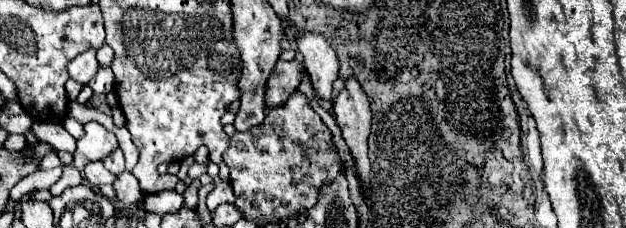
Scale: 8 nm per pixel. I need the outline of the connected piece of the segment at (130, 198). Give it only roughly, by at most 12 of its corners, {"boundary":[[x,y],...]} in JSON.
{"boundary":[[131,171],[113,183],[117,199],[137,209],[145,193]]}

